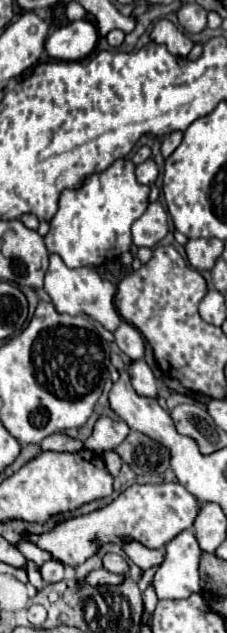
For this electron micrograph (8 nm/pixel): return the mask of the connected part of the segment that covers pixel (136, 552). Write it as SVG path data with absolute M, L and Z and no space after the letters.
M123 537L119 545L121 545L123 553L127 555L127 559L133 561L141 571L147 571L147 569L151 569L155 565L161 565L165 561L165 553L161 549L149 549L135 539Z

